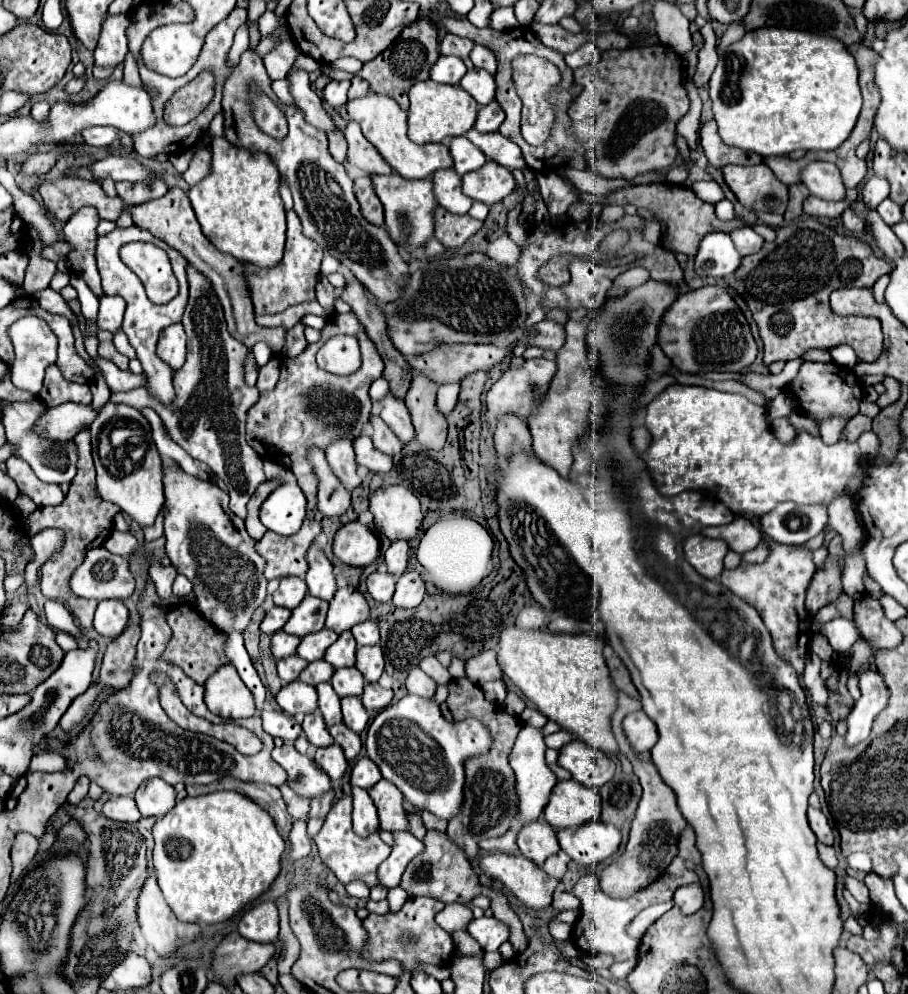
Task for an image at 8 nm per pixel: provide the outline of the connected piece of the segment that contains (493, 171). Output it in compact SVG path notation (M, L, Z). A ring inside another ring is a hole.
M487 160L479 170L473 170L463 176L463 192L487 206L501 202L515 190L515 178L511 170L499 166L497 162Z

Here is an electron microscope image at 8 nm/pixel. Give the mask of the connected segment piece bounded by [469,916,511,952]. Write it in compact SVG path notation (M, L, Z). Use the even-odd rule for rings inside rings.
M477 918L469 924L469 930L479 930L479 938L487 938L487 952L499 950L503 942L509 940L509 926L497 918Z

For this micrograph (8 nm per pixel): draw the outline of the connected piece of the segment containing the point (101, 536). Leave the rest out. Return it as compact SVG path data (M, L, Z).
M79 432L75 438L73 438L75 446L77 446L77 474L71 482L71 488L65 496L65 500L59 504L59 506L51 506L51 508L37 508L27 520L25 520L25 526L27 526L27 536L33 536L37 534L39 530L43 528L59 528L63 530L63 546L59 552L53 554L51 560L47 560L41 568L41 592L45 598L49 600L57 600L57 602L63 602L69 612L79 620L81 628L89 630L91 628L91 622L93 622L93 612L97 608L97 602L95 600L87 600L87 598L79 598L71 592L69 588L69 578L73 576L73 572L77 570L77 566L81 564L81 560L85 558L87 550L91 546L97 546L99 542L103 544L105 538L111 534L113 530L113 518L115 514L119 512L117 504L111 504L107 500L103 500L99 494L97 494L97 484L95 484L95 468L93 468L93 458L91 458L91 442L89 442L89 432Z

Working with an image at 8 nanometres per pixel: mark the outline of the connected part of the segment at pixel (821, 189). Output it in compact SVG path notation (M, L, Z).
M811 162L801 172L801 182L809 188L813 196L819 196L823 200L833 200L833 202L845 200L845 186L841 182L841 174L835 164Z

